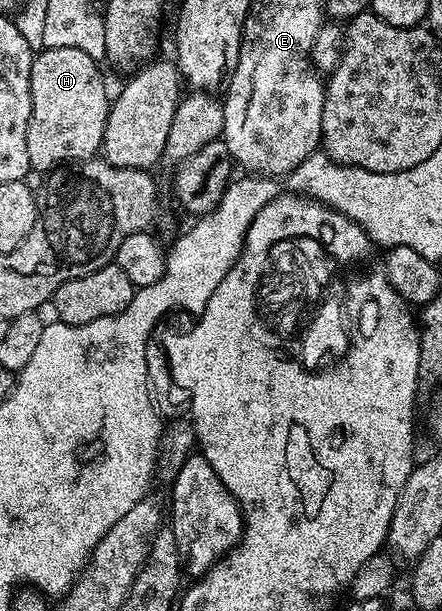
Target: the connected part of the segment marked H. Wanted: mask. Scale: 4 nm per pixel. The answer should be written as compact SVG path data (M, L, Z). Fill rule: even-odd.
M77 48L42 49L31 64L31 120L27 128L27 156L34 171L48 172L58 164L76 164L94 157L101 149L111 94L105 91L105 78L99 62Z

